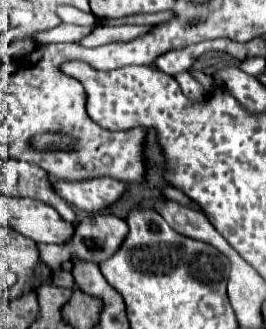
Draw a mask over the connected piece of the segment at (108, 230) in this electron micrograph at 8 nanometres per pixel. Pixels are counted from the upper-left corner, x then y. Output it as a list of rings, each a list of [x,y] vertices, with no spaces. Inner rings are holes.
[[[93,214],[93,216],[83,218],[77,224],[75,238],[69,244],[63,244],[63,246],[39,246],[37,244],[37,250],[39,250],[39,258],[43,262],[47,262],[47,266],[53,270],[59,270],[61,262],[65,262],[73,256],[79,256],[83,260],[91,260],[91,262],[99,264],[101,260],[115,254],[115,250],[121,246],[125,236],[127,236],[127,222],[123,218],[117,218],[115,214]]]

